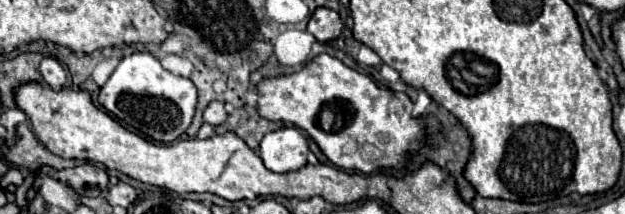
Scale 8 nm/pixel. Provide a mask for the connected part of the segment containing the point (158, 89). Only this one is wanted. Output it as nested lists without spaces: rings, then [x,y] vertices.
[[[137,51],[119,61],[109,81],[101,87],[99,103],[135,133],[159,143],[171,143],[191,125],[197,89],[191,79],[165,71],[151,53]]]

